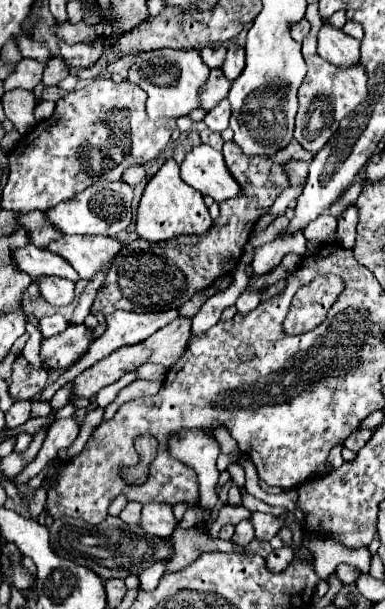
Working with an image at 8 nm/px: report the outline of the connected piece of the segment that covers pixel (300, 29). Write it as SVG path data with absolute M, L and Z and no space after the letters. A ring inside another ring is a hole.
M301 19L299 23L295 23L293 27L291 27L291 35L293 35L293 39L295 41L303 41L307 35L309 35L309 29L311 29L311 25L309 25L309 21L307 19Z

